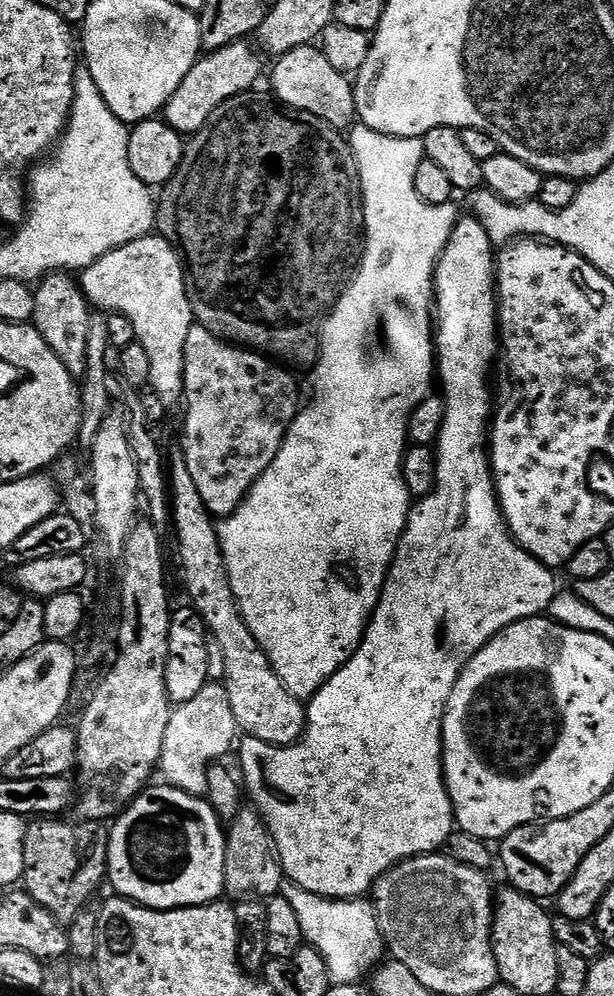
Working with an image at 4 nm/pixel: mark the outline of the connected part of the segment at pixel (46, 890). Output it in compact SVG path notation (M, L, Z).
M44 818L33 823L26 834L23 891L65 926L91 905L88 903L92 895L108 874L109 829L100 822L75 823L67 824L64 818Z

